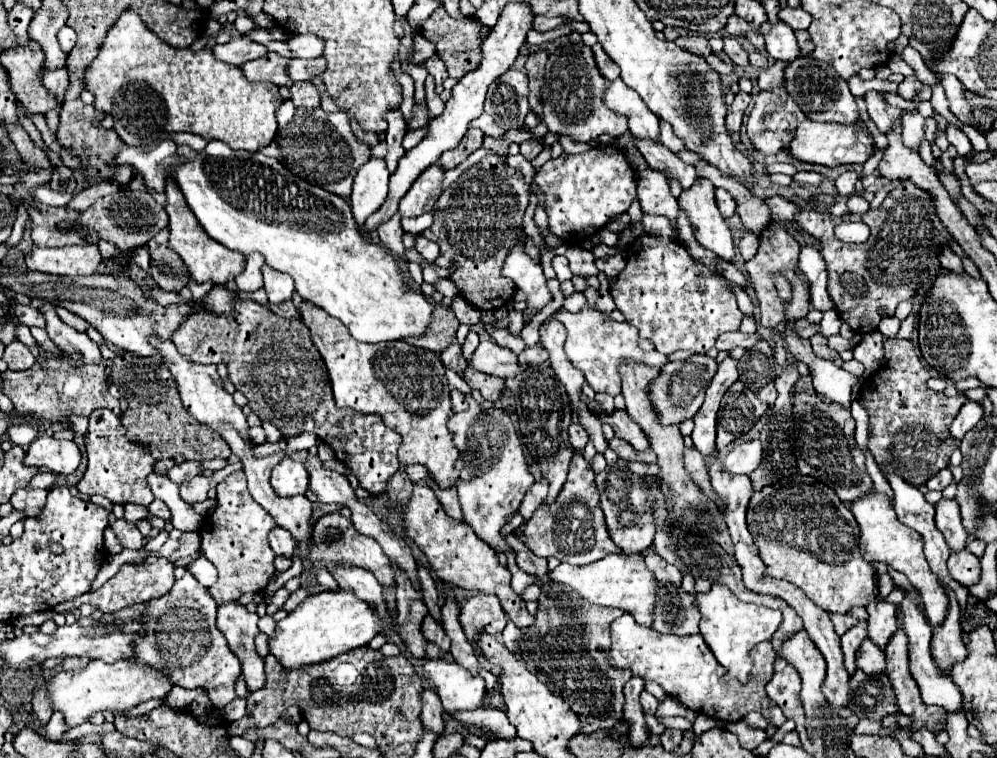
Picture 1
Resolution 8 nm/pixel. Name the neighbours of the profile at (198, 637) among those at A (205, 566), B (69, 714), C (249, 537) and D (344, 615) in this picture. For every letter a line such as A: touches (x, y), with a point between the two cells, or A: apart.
A: touches (197, 580)
B: touches (158, 670)
C: touches (212, 597)
D: apart

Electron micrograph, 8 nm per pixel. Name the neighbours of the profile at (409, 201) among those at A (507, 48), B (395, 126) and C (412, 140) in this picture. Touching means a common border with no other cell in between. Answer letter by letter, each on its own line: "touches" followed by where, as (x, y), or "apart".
A: touches (412, 183)
B: apart
C: apart

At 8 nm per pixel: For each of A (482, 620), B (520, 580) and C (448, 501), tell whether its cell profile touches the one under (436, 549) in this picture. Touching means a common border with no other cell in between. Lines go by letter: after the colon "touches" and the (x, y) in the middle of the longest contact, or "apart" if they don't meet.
A: touches (498, 600)
B: touches (510, 583)
C: touches (441, 504)

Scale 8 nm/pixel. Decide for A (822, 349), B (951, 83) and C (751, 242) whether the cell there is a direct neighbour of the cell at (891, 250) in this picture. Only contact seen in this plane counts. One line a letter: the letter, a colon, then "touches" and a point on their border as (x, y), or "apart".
A: apart
B: apart
C: apart

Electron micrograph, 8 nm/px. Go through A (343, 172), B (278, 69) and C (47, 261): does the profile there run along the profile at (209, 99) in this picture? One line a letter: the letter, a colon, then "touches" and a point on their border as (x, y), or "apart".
A: touches (277, 127)
B: touches (256, 81)
C: apart

